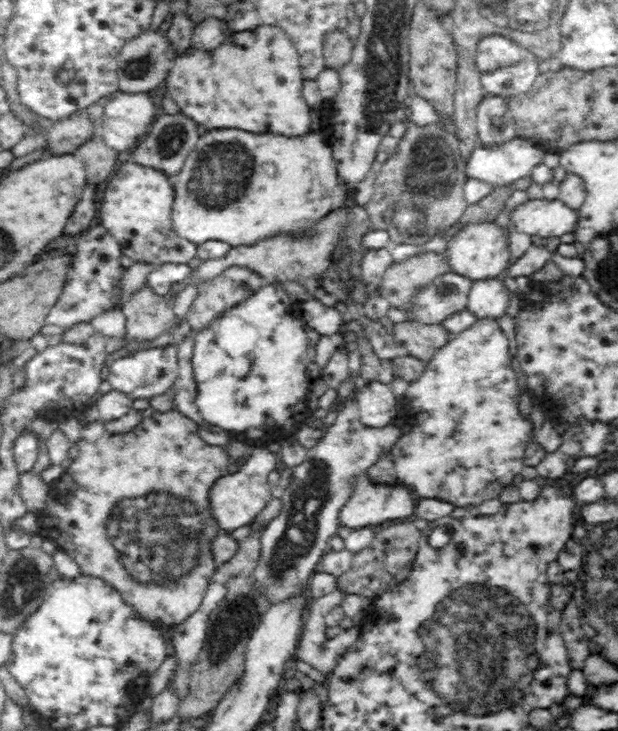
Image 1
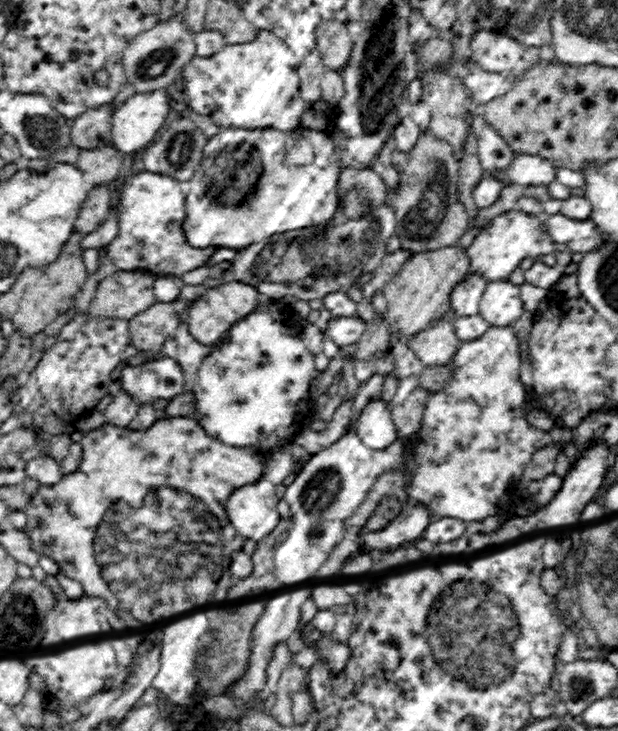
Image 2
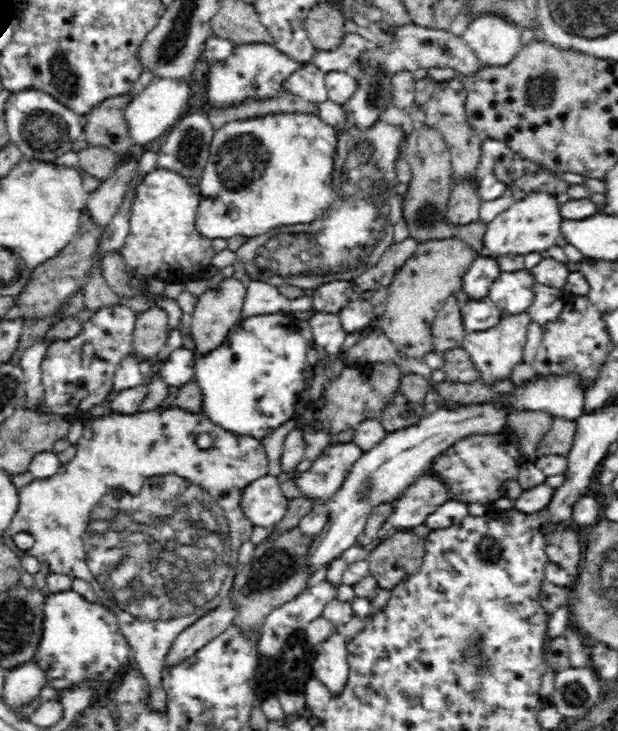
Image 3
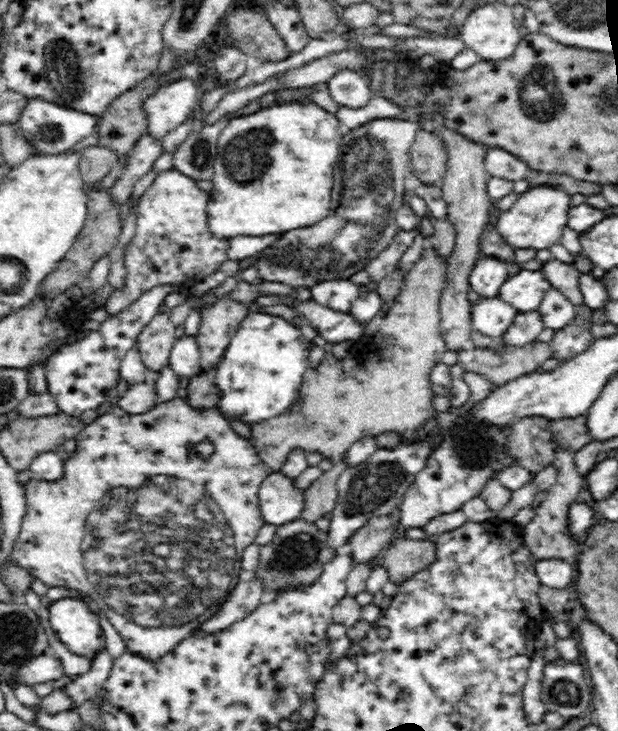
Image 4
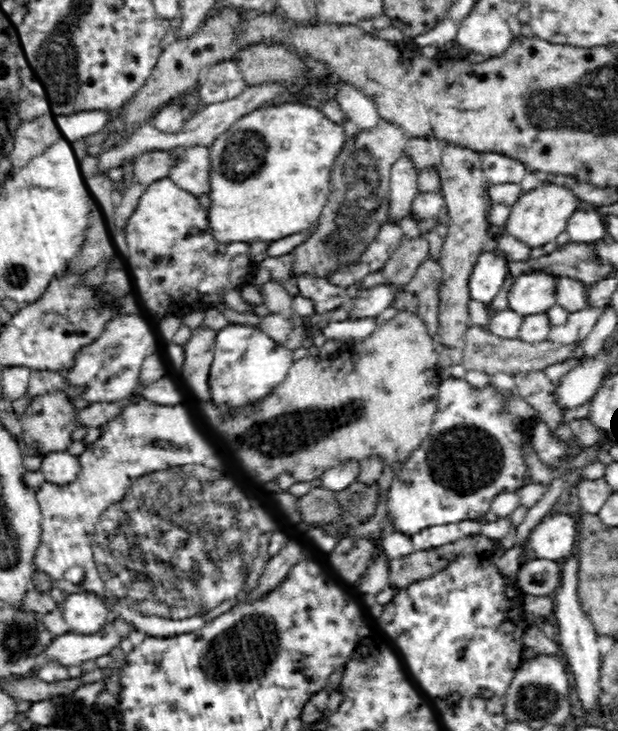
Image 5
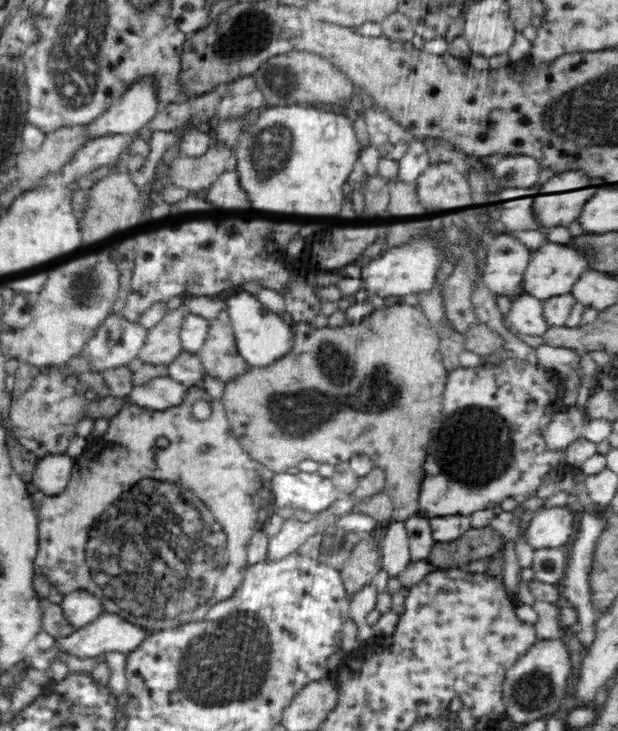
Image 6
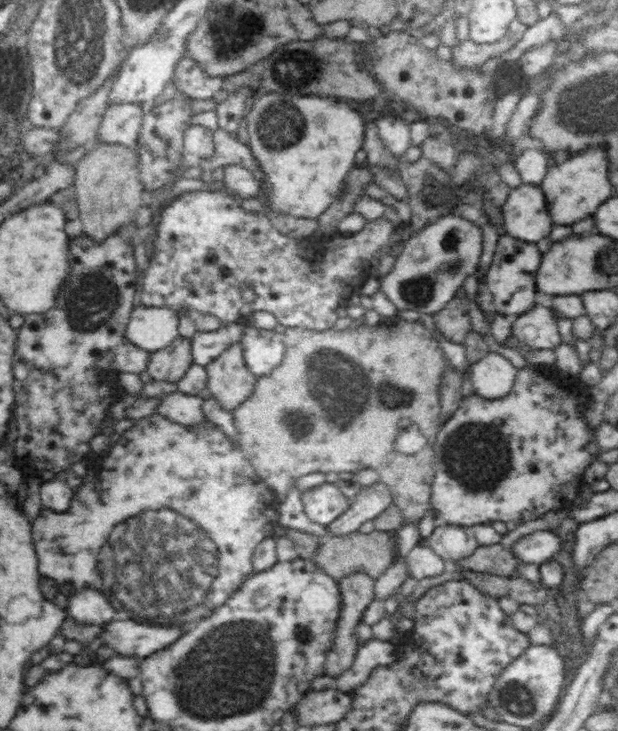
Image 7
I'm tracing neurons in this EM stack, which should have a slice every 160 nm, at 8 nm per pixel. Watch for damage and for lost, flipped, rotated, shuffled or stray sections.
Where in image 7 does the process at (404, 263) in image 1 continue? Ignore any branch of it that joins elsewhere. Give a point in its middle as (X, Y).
(336, 405)

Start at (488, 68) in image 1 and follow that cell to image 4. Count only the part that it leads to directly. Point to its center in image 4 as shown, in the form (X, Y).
(491, 30)

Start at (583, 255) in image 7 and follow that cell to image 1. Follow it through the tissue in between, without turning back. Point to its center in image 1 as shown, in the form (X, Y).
(489, 299)

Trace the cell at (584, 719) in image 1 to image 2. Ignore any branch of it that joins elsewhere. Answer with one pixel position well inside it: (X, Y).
(609, 713)

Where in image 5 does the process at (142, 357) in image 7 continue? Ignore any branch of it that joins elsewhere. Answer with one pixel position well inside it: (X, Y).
(107, 370)

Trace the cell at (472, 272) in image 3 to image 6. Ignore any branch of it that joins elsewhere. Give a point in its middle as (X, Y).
(506, 261)

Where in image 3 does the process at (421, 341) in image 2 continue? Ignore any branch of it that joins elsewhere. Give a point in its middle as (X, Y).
(448, 334)

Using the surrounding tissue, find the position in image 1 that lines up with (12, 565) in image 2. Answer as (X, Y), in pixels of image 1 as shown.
(9, 552)

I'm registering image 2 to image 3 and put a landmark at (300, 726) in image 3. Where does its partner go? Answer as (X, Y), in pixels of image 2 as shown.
(298, 714)

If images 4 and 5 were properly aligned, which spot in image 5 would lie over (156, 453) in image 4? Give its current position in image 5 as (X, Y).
(179, 439)

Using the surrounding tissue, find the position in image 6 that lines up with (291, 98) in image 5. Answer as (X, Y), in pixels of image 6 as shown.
(304, 101)

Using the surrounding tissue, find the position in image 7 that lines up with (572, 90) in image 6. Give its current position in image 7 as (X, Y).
(570, 80)

